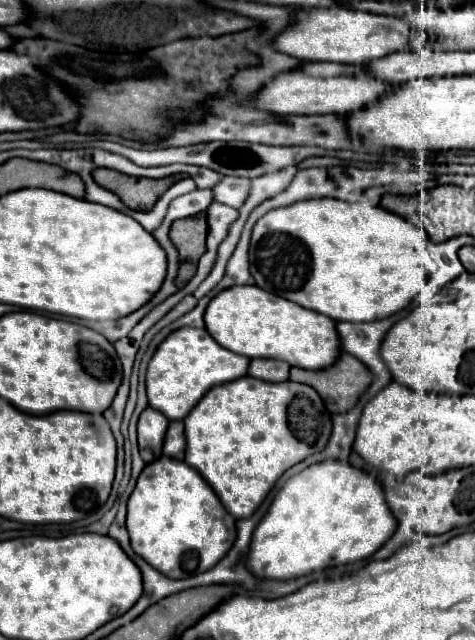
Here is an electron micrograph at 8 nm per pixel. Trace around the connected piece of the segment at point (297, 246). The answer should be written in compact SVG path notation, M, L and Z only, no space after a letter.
M319 198L319 200L303 200L299 204L291 204L287 208L275 208L271 212L267 212L263 218L257 220L255 230L251 234L251 246L249 246L249 270L251 276L255 278L255 284L267 292L273 292L281 298L287 298L291 302L301 304L303 308L321 312L333 320L347 320L347 322L371 322L373 318L381 320L387 318L399 310L403 310L423 288L425 284L425 268L427 268L427 244L429 244L429 236L427 232L423 232L423 228L417 228L413 224L409 224L405 218L381 208L381 206L369 206L369 204L347 204L343 200L335 200L335 198Z

